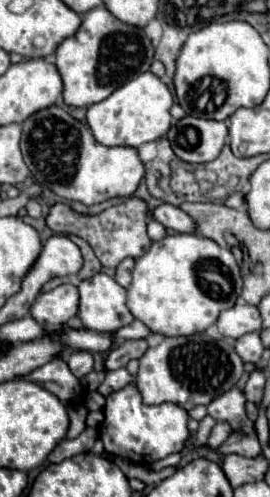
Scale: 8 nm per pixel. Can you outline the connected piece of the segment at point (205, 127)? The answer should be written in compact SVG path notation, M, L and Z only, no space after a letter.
M199 117L179 119L167 133L175 155L187 163L213 161L227 139L227 125L223 121L209 121Z

